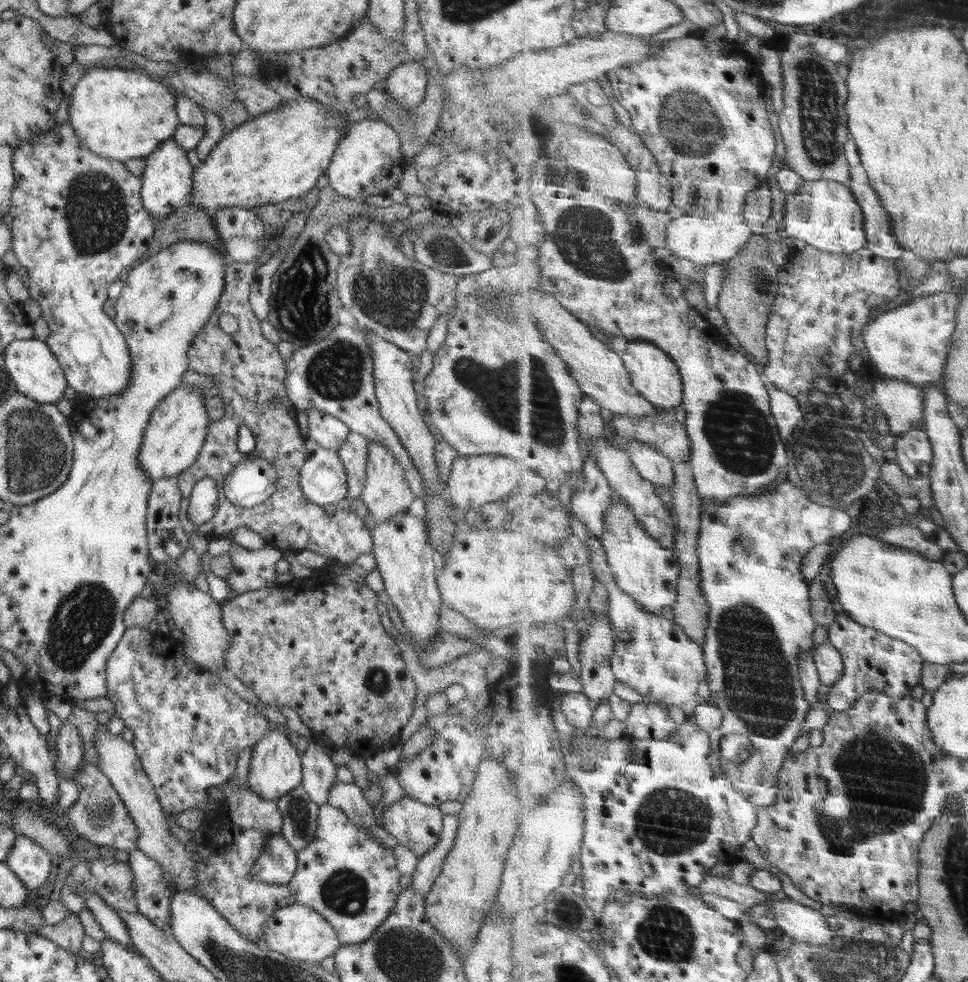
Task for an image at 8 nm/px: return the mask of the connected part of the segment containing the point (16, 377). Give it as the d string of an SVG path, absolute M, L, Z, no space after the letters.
M14 340L10 342L3 355L8 375L14 382L18 393L42 404L56 403L61 396L64 396L64 390L67 387L65 375L58 365L58 359L54 357L45 341Z

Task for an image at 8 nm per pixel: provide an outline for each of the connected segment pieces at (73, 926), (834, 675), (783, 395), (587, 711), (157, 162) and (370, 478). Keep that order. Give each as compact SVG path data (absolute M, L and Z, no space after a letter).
M76 914L65 917L61 922L44 926L42 934L67 952L79 954L83 950L82 938L85 932Z
M829 640L817 646L812 651L820 674L822 683L834 686L845 673L845 660L840 649Z
M775 385L769 387L769 392L773 412L777 418L782 437L784 440L789 441L796 432L796 428L800 424L804 424L806 414L804 414L804 410L802 410L796 396L780 390Z
M566 692L559 714L574 727L588 729L593 724L595 707L586 693Z
M173 138L164 140L156 146L154 152L144 158L146 168L140 177L142 181L141 197L144 208L158 221L168 218L180 204L190 203L194 187L192 187L193 167L188 162L186 152L176 144Z
M368 442L368 462L366 468L366 482L364 482L364 490L360 499L364 502L368 513L372 514L376 524L388 520L398 513L408 511L410 504L415 500L406 477L402 465L396 461L396 457L390 448L379 442Z

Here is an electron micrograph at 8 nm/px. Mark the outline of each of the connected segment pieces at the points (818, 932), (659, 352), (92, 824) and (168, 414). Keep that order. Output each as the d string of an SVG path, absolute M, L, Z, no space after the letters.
M770 899L765 900L768 901L768 906L770 906L770 910L774 912L774 921L775 926L780 927L786 934L792 936L792 938L796 938L800 940L800 942L810 942L813 945L828 945L832 943L832 939L836 937L836 934L829 928L827 924L827 916L824 912L821 912L818 907L810 907L802 904L802 902L798 902L798 900L793 899Z
M636 341L628 344L622 356L626 369L633 378L634 387L642 393L642 396L668 411L672 411L677 406L684 406L685 382L681 369L669 353L654 343Z
M84 763L80 769L74 771L74 777L70 779L78 788L79 798L74 802L68 813L69 827L73 836L88 840L88 842L101 848L108 849L108 854L122 850L132 853L138 849L138 828L132 816L127 813L124 802L118 792L94 763Z
M182 384L162 399L150 416L150 422L144 430L142 449L138 455L144 473L152 482L160 478L176 477L194 464L204 447L211 421L206 413L206 395L202 388Z

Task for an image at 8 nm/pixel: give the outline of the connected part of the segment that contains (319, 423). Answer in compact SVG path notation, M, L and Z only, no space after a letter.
M318 409L308 410L308 438L322 448L340 451L351 430L340 419Z

